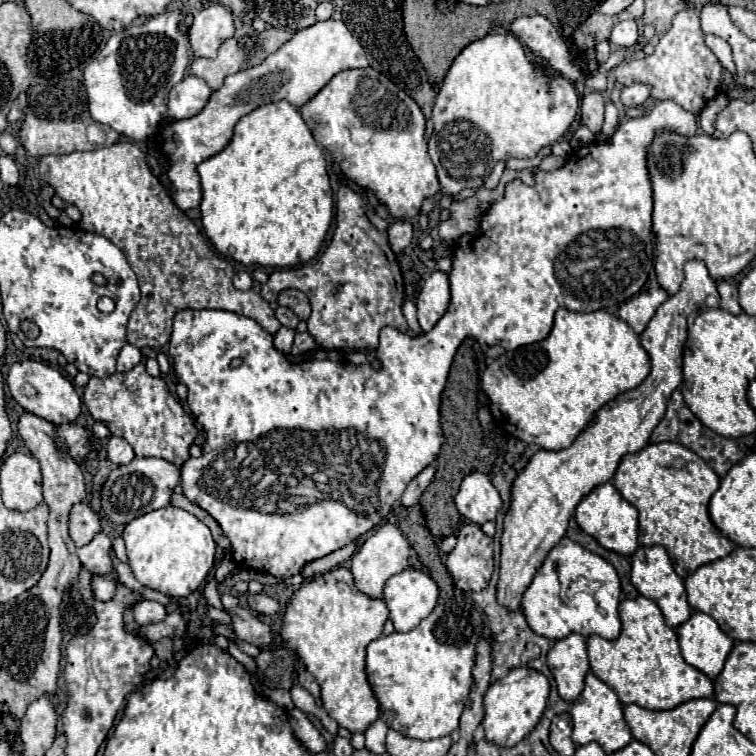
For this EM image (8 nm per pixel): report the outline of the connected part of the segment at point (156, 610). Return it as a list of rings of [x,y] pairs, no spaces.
[[[142,600],[134,606],[134,620],[140,624],[140,626],[146,626],[146,624],[156,624],[156,622],[162,622],[166,616],[166,608],[158,602],[150,602],[150,600]]]

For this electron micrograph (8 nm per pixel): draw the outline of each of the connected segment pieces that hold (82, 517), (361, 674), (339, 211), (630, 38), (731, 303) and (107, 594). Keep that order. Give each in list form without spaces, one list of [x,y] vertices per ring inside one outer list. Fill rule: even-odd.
[[[86,502],[76,504],[70,512],[70,536],[74,544],[78,548],[86,546],[86,542],[90,542],[90,538],[94,538],[94,534],[98,532],[102,532],[100,518],[90,510]]]
[[[344,566],[304,582],[292,596],[284,614],[280,636],[296,650],[308,672],[318,680],[322,702],[330,718],[352,734],[364,734],[370,724],[382,716],[378,698],[366,674],[366,646],[382,636],[386,620],[388,608],[384,600],[372,600],[358,592],[350,570]]]
[[[348,186],[336,194],[336,230],[322,256],[308,266],[278,270],[262,286],[262,296],[272,302],[282,290],[302,290],[312,306],[308,332],[325,350],[374,350],[384,326],[408,330],[402,316],[404,281],[386,233],[378,232],[366,218],[362,198]]]
[[[634,20],[616,22],[610,34],[610,42],[616,46],[632,46],[638,40],[638,26]]]
[[[726,280],[718,282],[718,292],[720,292],[720,308],[730,312],[730,314],[740,314],[742,308],[738,304],[738,288]]]
[[[94,576],[92,578],[92,590],[94,590],[94,596],[100,600],[100,602],[108,602],[114,598],[116,594],[116,582],[112,578],[104,578],[104,576]]]

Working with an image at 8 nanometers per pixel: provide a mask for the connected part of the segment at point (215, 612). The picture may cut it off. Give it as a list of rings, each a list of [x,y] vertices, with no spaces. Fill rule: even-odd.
[[[208,608],[208,618],[210,618],[212,622],[226,624],[226,626],[232,630],[232,618],[230,618],[224,610],[218,610],[218,608]]]

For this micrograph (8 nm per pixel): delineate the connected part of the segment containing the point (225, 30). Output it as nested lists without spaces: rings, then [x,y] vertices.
[[[212,4],[194,16],[190,26],[190,44],[194,56],[214,58],[220,44],[234,36],[234,18],[230,10],[220,4]]]

